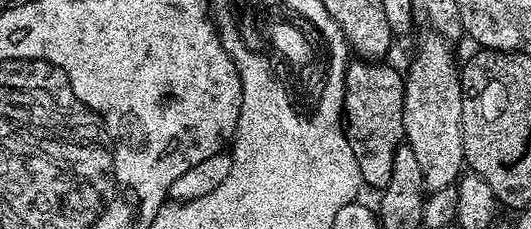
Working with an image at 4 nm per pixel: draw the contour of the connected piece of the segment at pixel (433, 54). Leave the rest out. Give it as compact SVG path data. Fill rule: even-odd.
M425 31L417 45L417 54L404 74L403 127L405 141L423 170L426 190L454 184L463 172L463 95L459 61L453 58L450 42L439 33Z

